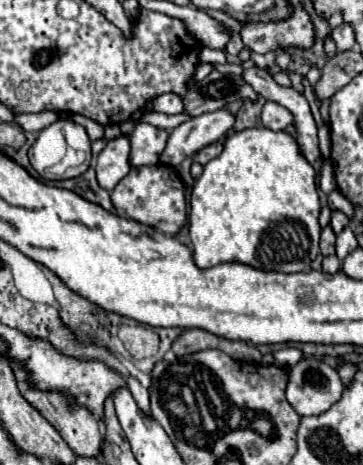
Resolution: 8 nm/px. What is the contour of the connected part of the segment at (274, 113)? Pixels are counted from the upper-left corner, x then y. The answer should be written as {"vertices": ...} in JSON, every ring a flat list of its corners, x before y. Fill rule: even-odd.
{"vertices":[[266,101,264,109,262,109,262,125,264,127,268,127,272,131,280,131,292,123,294,123,294,115,286,107,282,107,274,101]]}

